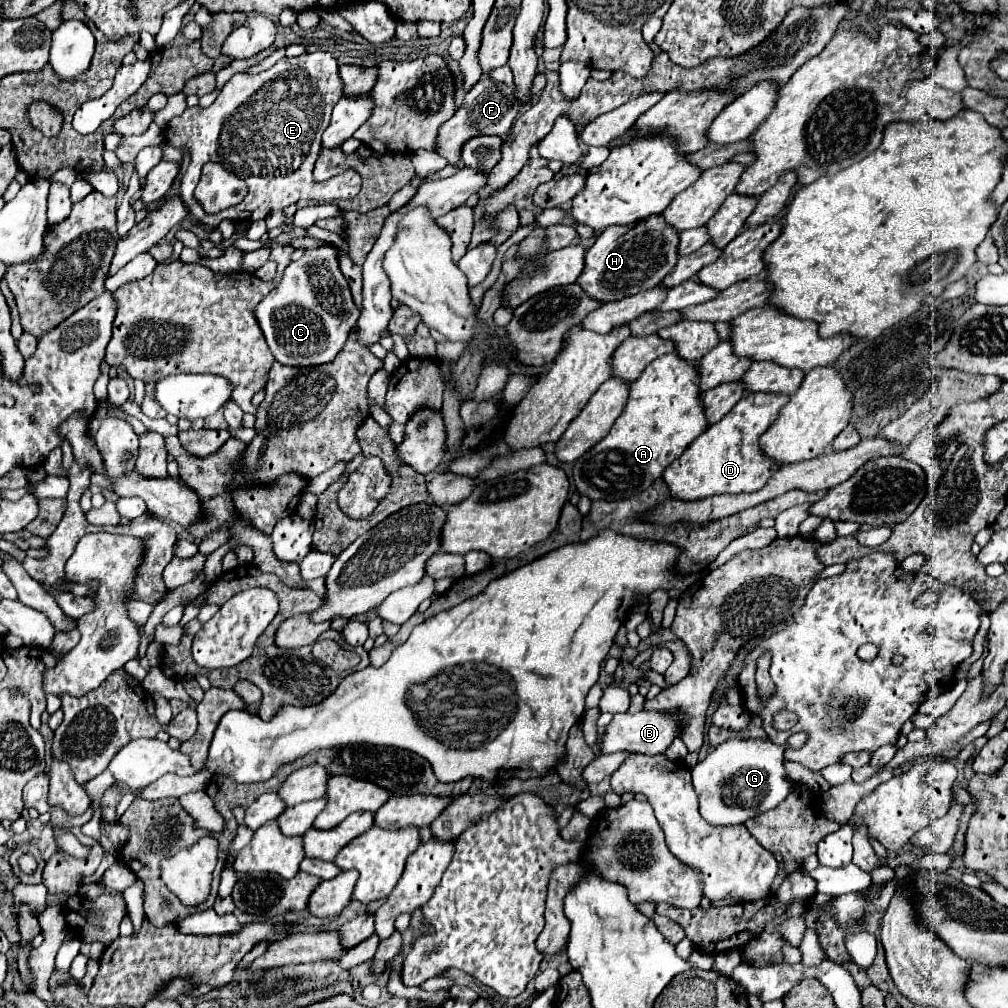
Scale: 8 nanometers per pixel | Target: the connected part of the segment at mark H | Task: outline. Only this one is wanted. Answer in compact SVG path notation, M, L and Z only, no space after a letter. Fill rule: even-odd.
M654 216L654 218L646 218L646 222L638 222L634 226L610 226L606 232L602 232L594 246L586 252L584 258L584 270L578 276L578 284L582 286L582 290L598 302L616 302L620 298L626 296L634 296L642 290L650 290L654 286L658 286L662 282L662 278L674 268L678 254L676 254L676 246L678 246L678 234L676 230L670 230L664 222L662 216Z

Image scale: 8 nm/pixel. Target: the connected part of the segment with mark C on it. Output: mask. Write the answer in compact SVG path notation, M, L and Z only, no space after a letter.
M322 244L316 250L306 250L300 260L290 262L282 282L254 308L254 316L280 364L320 366L332 362L358 320L350 286L338 268L338 250Z

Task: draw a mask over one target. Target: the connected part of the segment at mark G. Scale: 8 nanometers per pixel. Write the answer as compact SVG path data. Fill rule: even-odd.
M726 740L692 768L692 778L700 814L714 826L744 824L748 818L776 808L794 790L794 782L784 770L784 746L772 740Z

